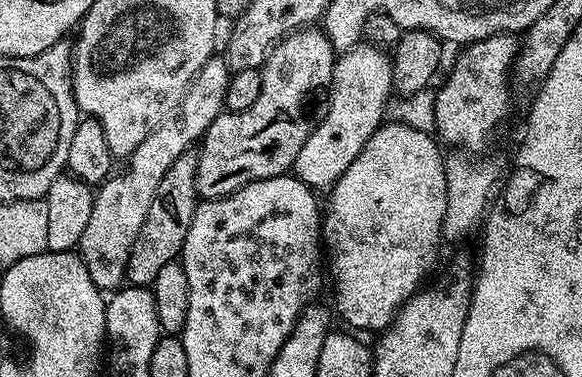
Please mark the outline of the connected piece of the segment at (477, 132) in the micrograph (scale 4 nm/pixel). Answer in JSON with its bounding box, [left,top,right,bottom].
[433,33,519,152]

